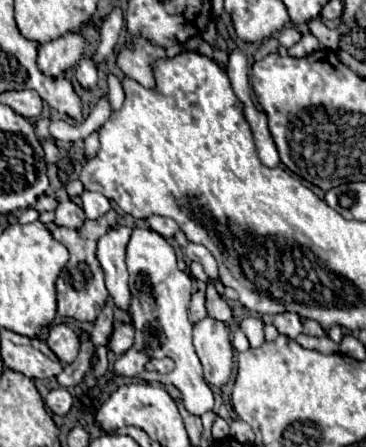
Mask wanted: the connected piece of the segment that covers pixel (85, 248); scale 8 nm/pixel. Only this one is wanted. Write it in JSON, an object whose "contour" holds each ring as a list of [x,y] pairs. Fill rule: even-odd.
{"contour":[[[110,210],[100,219],[86,219],[86,223],[80,229],[68,229],[68,227],[56,227],[52,231],[52,237],[60,241],[70,251],[70,261],[66,263],[62,275],[56,281],[56,293],[58,293],[58,313],[62,317],[74,317],[78,321],[94,321],[108,301],[108,289],[104,283],[104,271],[96,259],[96,243],[98,239],[112,227],[117,221],[117,213]],[[96,303],[96,309],[94,309]]]}

